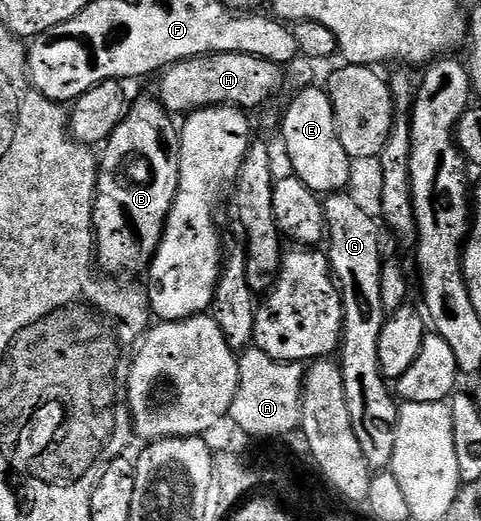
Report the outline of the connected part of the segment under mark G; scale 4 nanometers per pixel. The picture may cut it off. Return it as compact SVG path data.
M348 192L329 194L322 202L326 253L344 305L344 332L338 351L338 365L344 372L350 424L354 428L354 436L358 436L358 444L362 444L362 456L366 456L369 470L384 472L392 465L400 406L390 389L389 379L380 371L378 360L378 340L386 321L380 287L381 227L378 222L376 227L375 220L350 195Z

